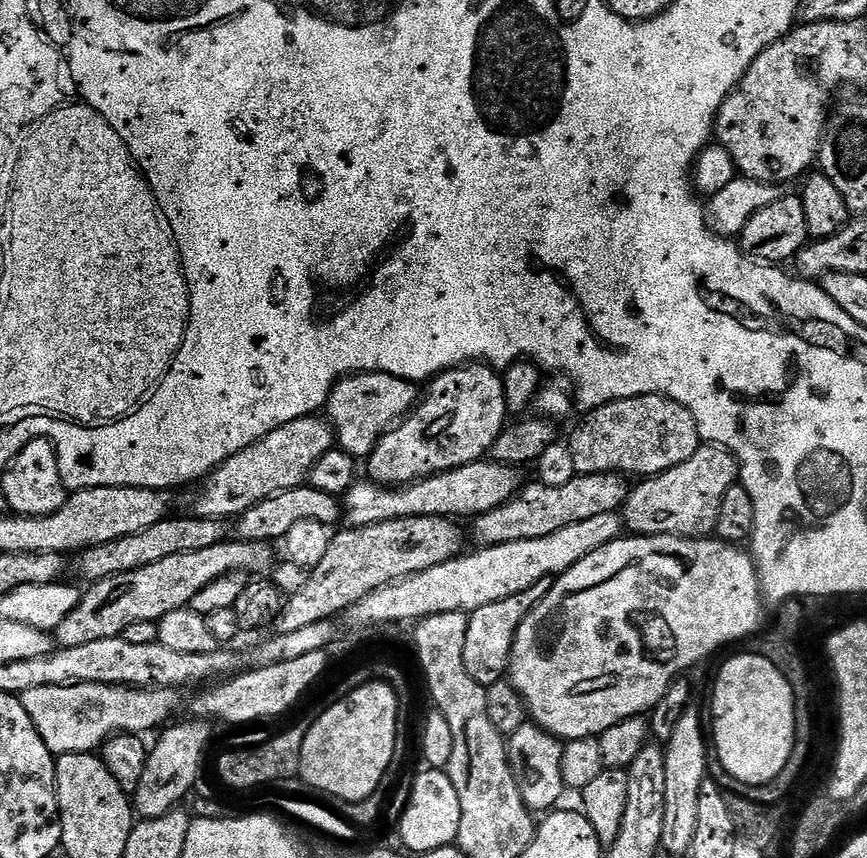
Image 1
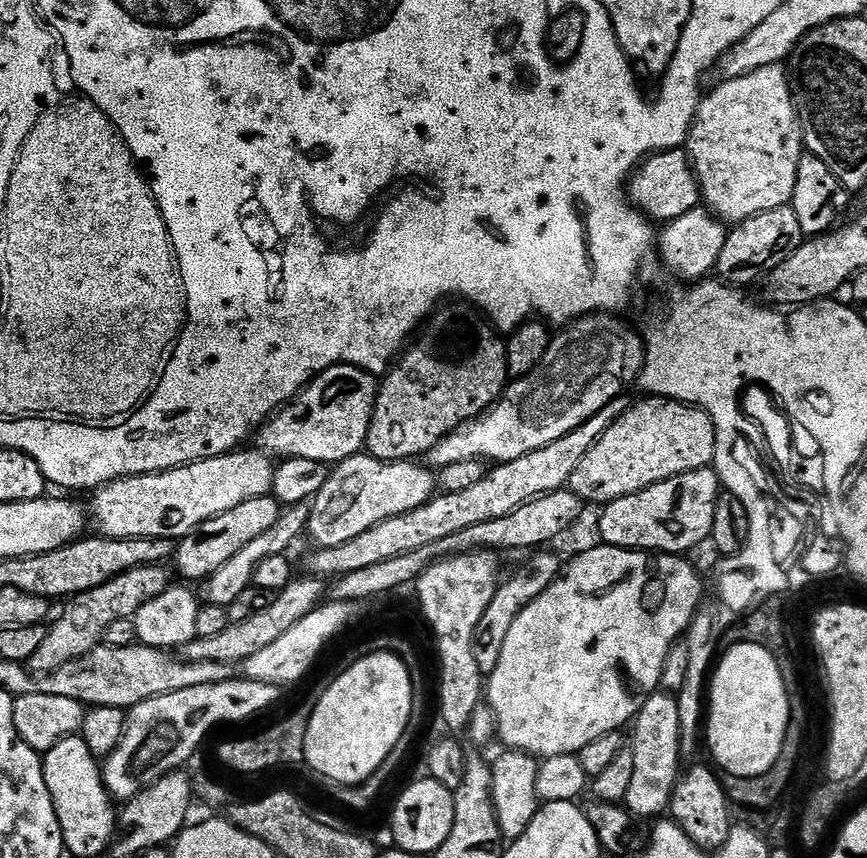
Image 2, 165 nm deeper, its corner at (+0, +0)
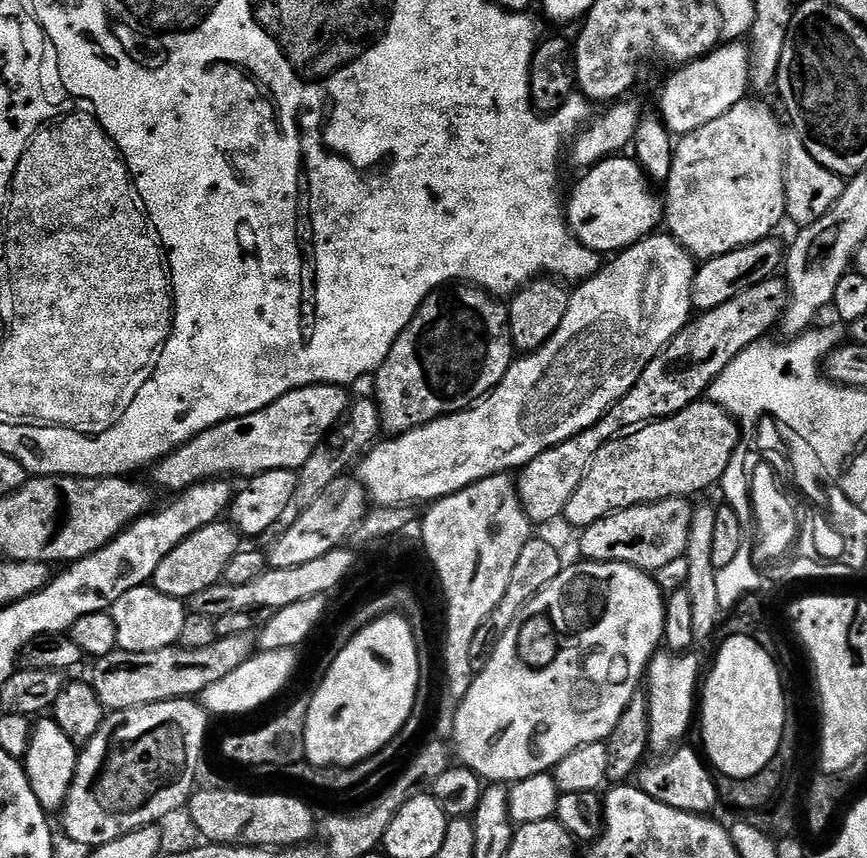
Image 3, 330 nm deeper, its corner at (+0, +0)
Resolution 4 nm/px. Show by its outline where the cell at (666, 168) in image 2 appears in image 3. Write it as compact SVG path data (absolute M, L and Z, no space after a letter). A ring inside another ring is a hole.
M617 154L607 156L606 159L598 161L598 163L587 169L583 173L584 176L572 188L572 197L566 200L566 219L568 228L571 230L576 239L581 244L585 244L592 252L601 254L615 254L623 252L624 249L634 246L639 240L645 236L651 236L657 231L656 228L665 223L666 220L666 204L660 196L655 192L653 181L642 170L640 163L628 154Z

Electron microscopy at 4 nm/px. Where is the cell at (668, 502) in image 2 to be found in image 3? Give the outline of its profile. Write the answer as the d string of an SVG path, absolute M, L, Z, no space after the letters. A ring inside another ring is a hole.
M678 496L653 504L619 508L579 533L581 557L598 562L617 560L643 568L649 574L655 573L655 568L668 568L687 553L692 509L693 505L687 499Z

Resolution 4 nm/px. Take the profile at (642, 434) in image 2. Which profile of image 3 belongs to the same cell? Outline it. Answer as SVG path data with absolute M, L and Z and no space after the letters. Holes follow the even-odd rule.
M707 398L686 406L678 414L621 434L598 450L578 490L566 502L563 519L569 520L576 530L583 530L619 508L653 504L675 496L692 498L695 492L704 492L711 484L723 481L740 437L735 417Z

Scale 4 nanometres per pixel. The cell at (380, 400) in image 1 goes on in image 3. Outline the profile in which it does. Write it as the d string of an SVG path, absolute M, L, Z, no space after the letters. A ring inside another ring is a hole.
M311 384L296 388L254 414L210 426L151 465L151 483L157 489L165 488L168 494L179 494L213 478L232 478L232 475L251 478L266 470L299 470L343 421L350 407L348 392L347 387L339 384Z

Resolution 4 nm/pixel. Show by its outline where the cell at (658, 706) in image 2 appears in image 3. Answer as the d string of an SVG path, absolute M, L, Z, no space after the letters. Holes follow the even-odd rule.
M657 650L657 652L655 652L654 655L652 656L652 660L648 664L648 671L646 673L646 688L648 684L648 689L646 689L646 695L648 698L648 709L650 710L650 734L649 734L648 746L649 746L649 749L651 749L653 753L656 752L656 754L667 754L673 751L673 749L675 749L677 745L679 745L681 741L683 741L680 739L682 739L683 736L686 735L687 732L691 730L692 719L694 719L695 716L697 719L697 716L698 716L698 685L701 683L701 680L702 680L702 672L700 676L700 660L698 657L695 656L694 653L695 651L692 651L692 650L689 650L687 652L674 652L671 650Z

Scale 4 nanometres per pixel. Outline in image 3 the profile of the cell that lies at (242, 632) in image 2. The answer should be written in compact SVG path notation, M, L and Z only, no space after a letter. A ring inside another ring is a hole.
M243 632L219 637L210 646L201 648L173 646L149 652L117 650L95 661L96 669L92 672L90 683L104 708L114 712L154 702L196 698L214 686L214 682L238 670L238 666L249 660L257 648L257 637L252 632Z

